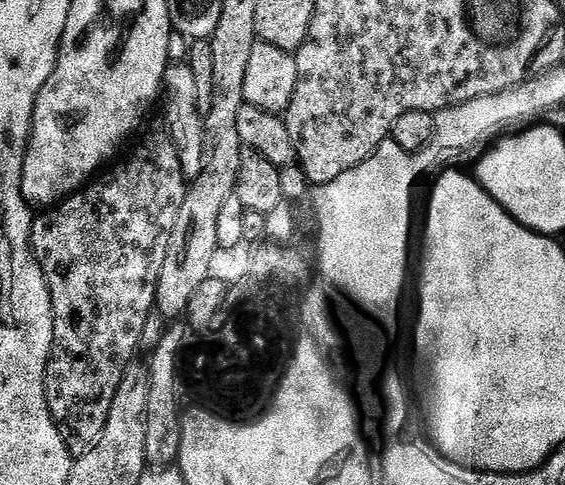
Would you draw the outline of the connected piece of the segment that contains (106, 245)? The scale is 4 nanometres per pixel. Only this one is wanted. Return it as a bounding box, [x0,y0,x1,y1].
[31,130,189,454]

